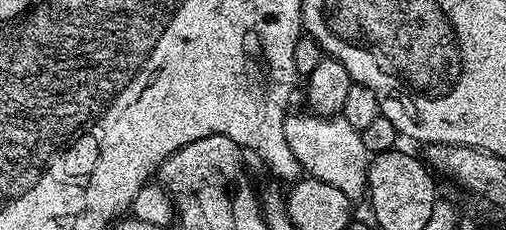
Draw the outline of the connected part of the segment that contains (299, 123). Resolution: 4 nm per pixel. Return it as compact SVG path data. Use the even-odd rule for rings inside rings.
M290 113L284 121L284 137L288 137L288 145L303 172L311 179L328 181L328 185L340 189L340 193L352 201L358 201L361 195L363 198L367 194L366 171L370 168L370 159L364 149L361 130L357 126L353 127L346 117L305 114Z

